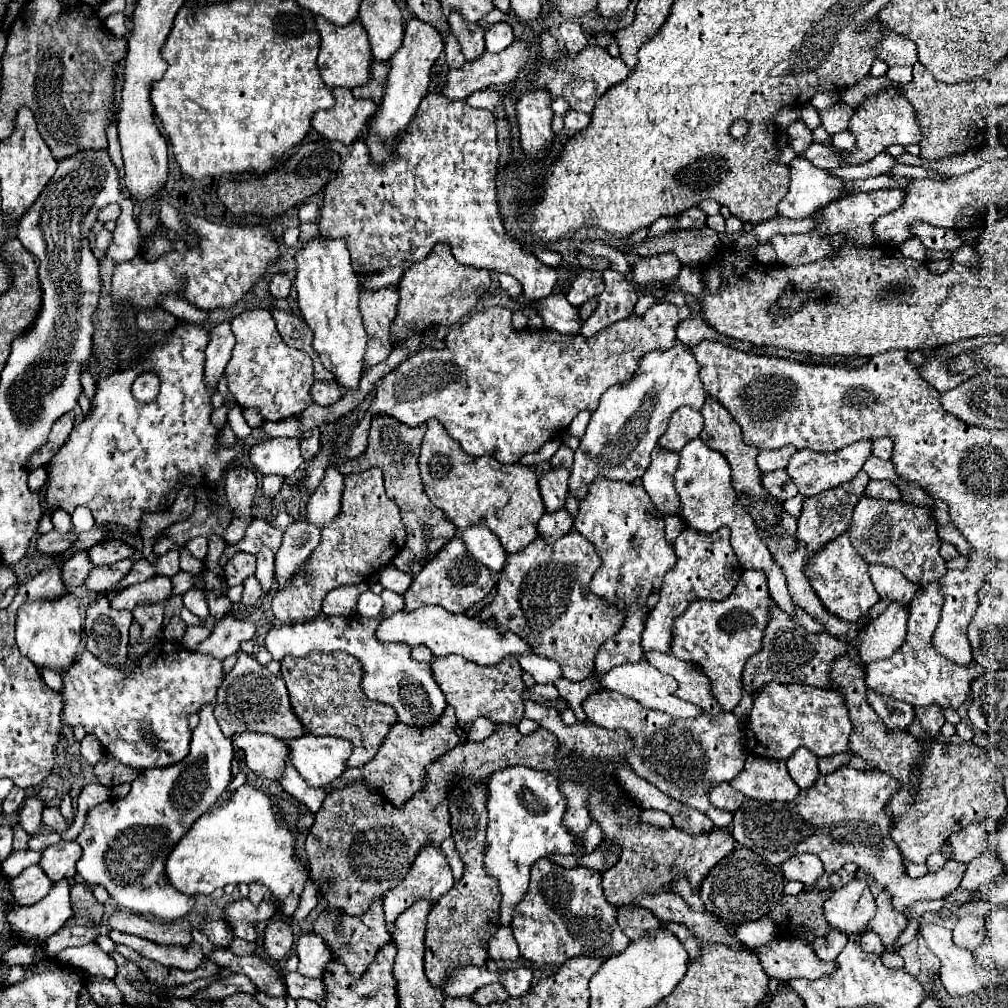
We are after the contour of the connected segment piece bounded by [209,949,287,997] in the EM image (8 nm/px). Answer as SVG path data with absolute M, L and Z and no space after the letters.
M215 949L215 953L209 959L213 959L219 967L231 969L233 973L247 975L253 981L253 985L259 991L267 993L269 997L287 997L287 987L283 983L283 977L257 955L235 957L227 949Z

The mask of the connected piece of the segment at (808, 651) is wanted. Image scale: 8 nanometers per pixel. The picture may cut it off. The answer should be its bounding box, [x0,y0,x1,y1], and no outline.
[733,605,847,723]

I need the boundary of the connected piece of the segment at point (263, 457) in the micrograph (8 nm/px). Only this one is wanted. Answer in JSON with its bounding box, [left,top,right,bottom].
[249,439,303,477]

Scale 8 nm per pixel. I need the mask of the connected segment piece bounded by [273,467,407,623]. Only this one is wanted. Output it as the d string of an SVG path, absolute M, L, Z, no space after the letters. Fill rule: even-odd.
M371 467L345 477L341 515L321 531L321 541L307 563L289 583L273 595L273 615L283 623L315 619L321 615L321 601L329 591L341 585L353 585L369 579L373 573L391 565L393 557L405 547L405 525L399 507L385 495L383 473Z

